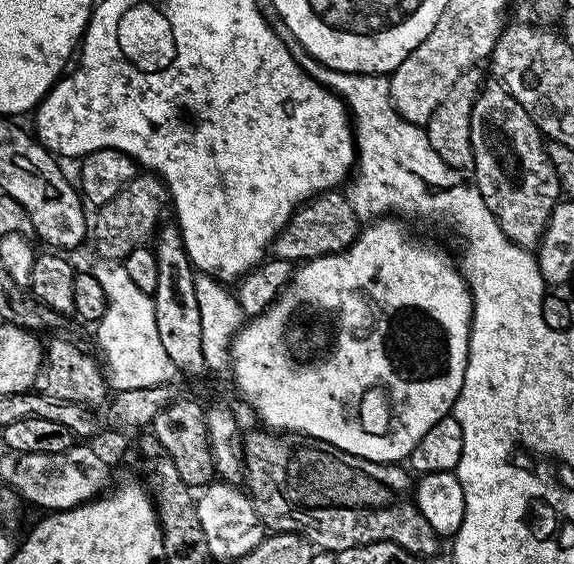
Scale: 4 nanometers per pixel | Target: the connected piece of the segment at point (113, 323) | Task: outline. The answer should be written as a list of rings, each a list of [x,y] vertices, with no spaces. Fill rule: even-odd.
[[[97,257],[94,262],[94,265],[88,266],[87,271],[95,275],[95,279],[99,279],[99,287],[103,287],[107,299],[103,319],[96,322],[95,329],[97,343],[105,356],[103,365],[107,370],[108,384],[115,391],[119,391],[155,387],[172,382],[178,376],[178,372],[171,363],[171,355],[167,355],[167,350],[159,340],[152,296],[135,287],[122,262],[107,261],[102,257]]]

